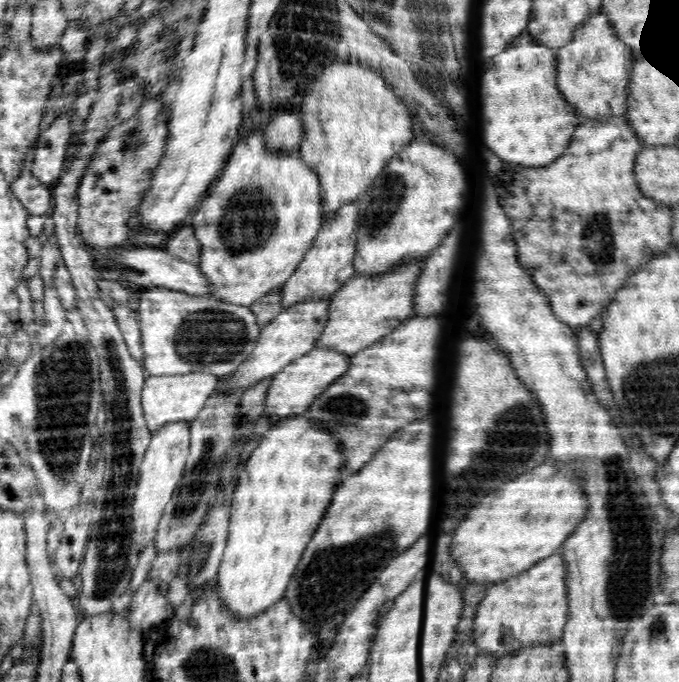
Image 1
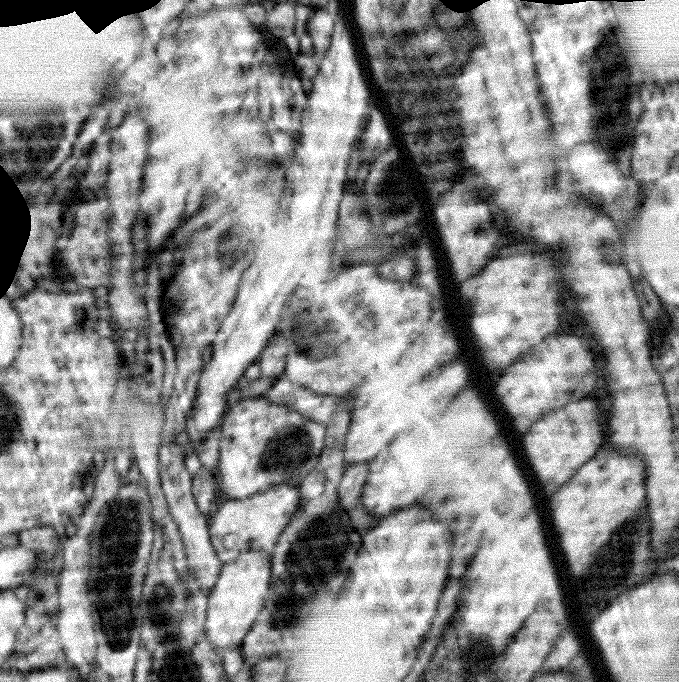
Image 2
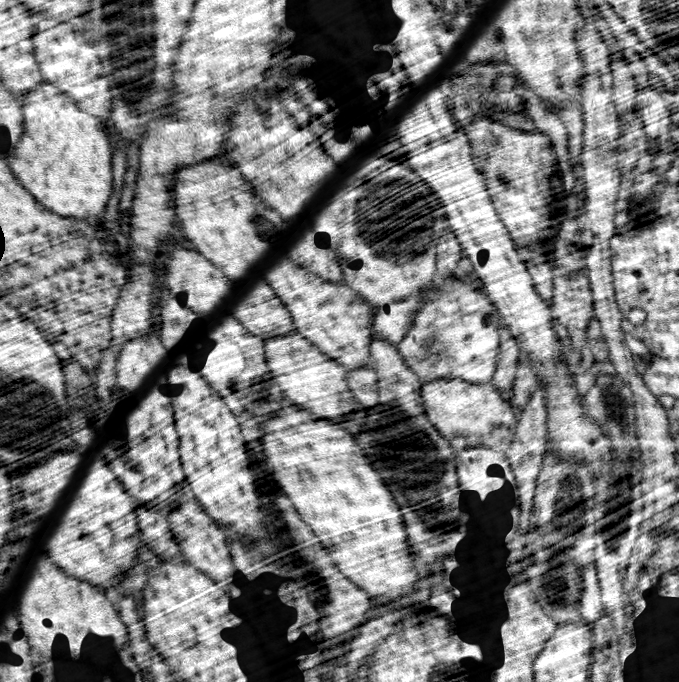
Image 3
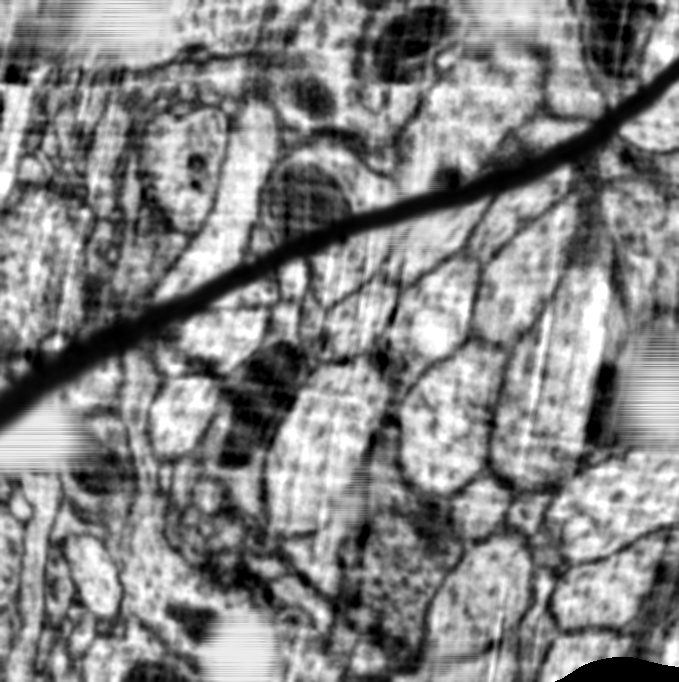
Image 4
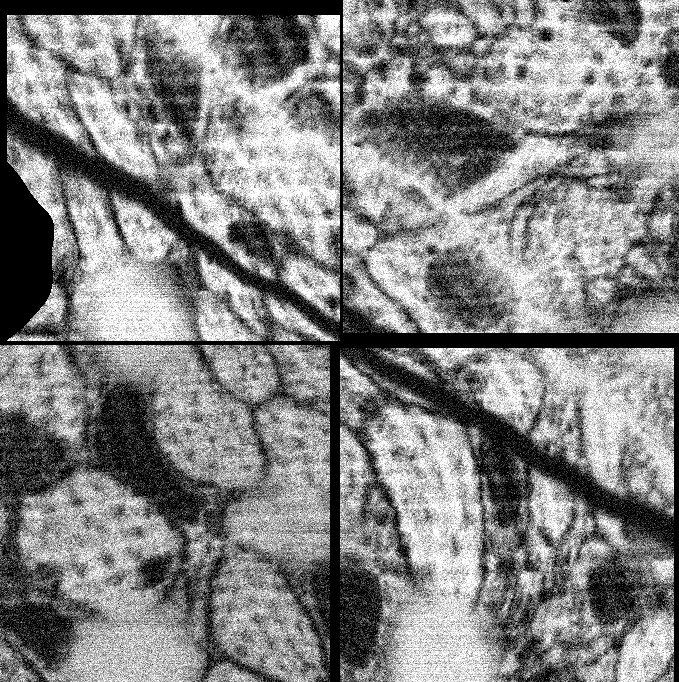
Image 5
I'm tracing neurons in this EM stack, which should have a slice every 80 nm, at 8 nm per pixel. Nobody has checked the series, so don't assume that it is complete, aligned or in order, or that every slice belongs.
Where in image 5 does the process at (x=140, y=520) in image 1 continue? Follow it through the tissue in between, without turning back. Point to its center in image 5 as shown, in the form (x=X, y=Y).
(x=551, y=497)

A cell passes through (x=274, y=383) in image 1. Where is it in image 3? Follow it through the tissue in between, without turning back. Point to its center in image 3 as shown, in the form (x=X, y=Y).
(x=313, y=384)

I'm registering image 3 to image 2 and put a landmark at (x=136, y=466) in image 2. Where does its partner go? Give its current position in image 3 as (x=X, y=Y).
(x=589, y=344)

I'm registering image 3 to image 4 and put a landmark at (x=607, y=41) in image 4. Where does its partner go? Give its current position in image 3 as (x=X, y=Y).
(x=136, y=74)

